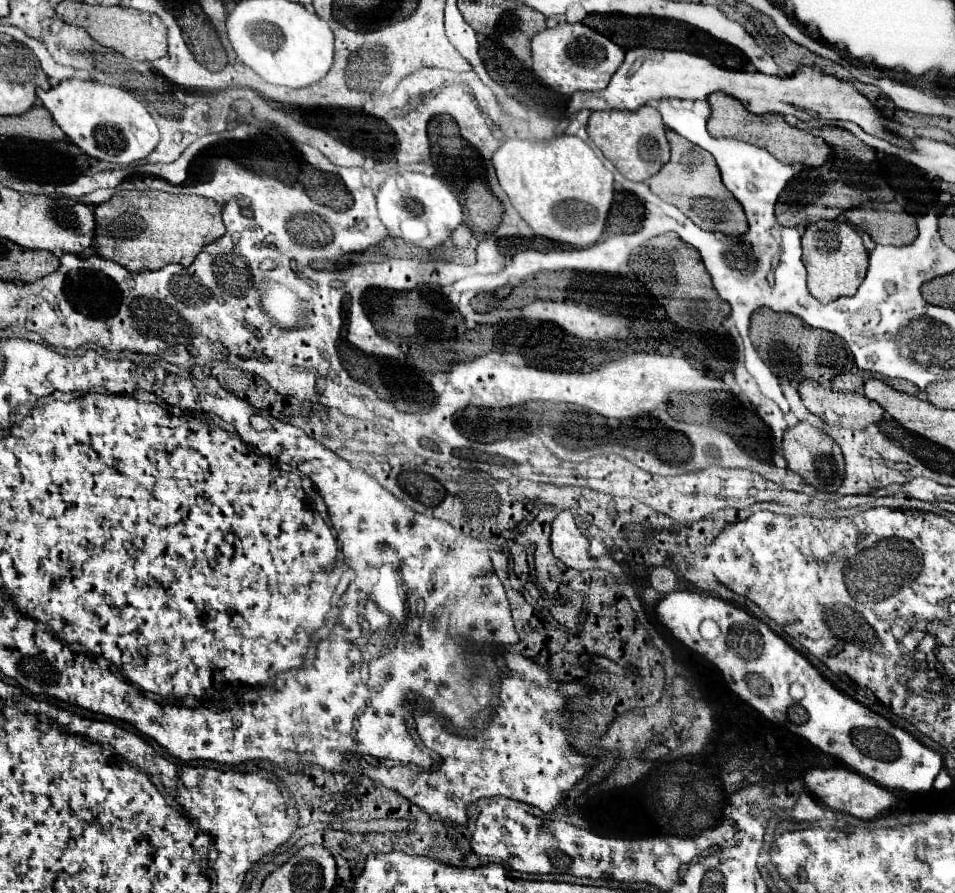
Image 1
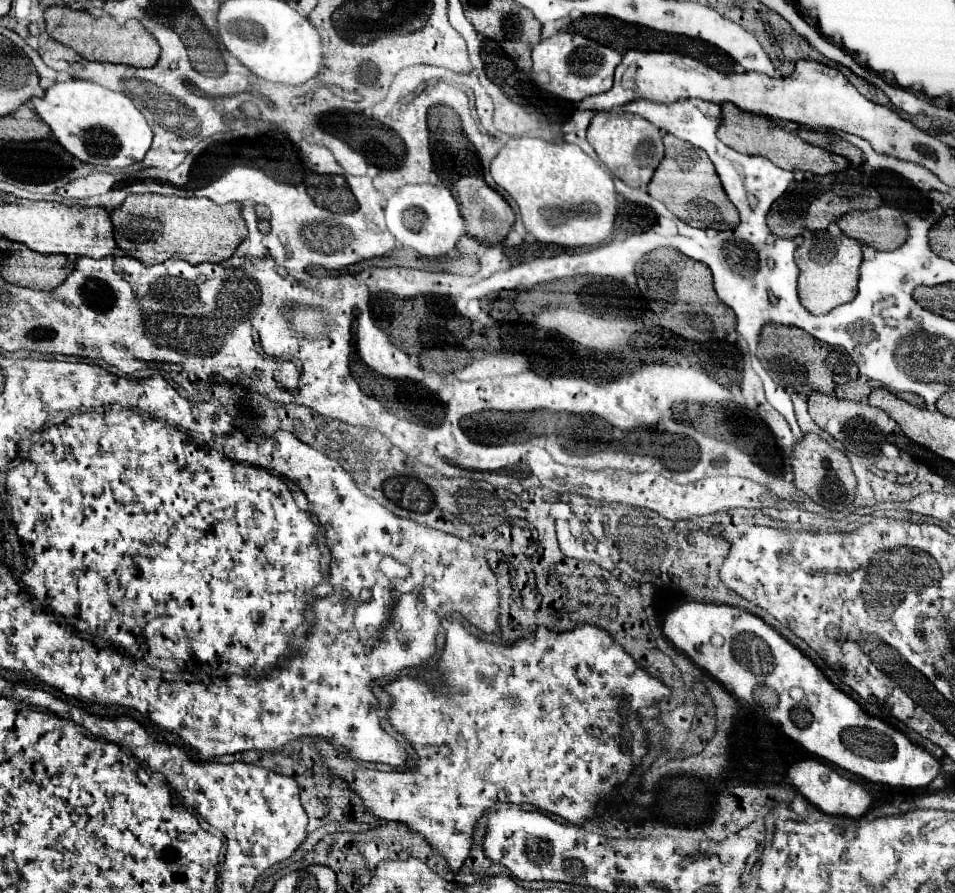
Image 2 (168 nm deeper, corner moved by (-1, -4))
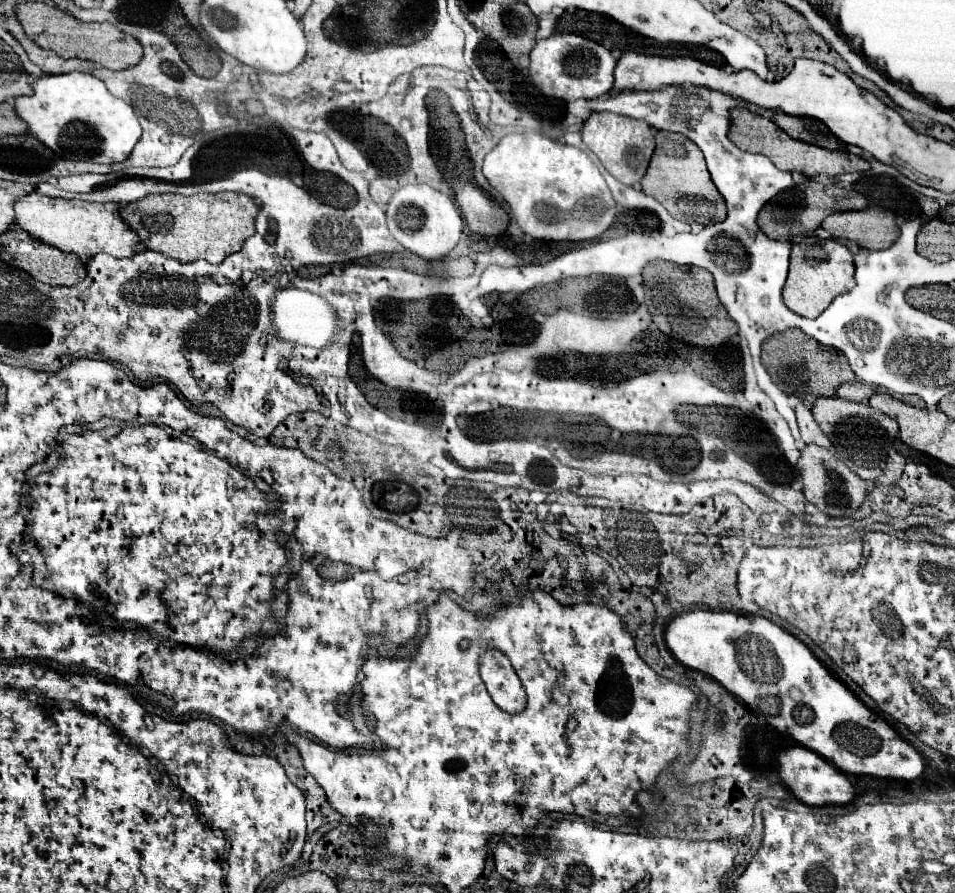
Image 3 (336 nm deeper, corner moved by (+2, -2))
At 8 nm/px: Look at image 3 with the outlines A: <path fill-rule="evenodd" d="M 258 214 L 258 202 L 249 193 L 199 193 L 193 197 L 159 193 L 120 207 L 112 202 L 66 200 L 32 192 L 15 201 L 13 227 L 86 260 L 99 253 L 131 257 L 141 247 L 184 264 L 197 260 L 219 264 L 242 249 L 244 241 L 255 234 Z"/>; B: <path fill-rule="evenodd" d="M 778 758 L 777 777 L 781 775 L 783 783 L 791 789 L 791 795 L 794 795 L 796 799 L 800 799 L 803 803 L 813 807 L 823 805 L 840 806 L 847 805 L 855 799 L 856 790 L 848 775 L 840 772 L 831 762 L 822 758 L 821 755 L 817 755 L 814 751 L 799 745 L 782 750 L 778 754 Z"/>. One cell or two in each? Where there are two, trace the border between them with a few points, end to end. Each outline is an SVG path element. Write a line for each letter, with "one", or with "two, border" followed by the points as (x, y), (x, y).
A: two, border (121, 207), (119, 209), (120, 217), (137, 235), (141, 246)
B: one

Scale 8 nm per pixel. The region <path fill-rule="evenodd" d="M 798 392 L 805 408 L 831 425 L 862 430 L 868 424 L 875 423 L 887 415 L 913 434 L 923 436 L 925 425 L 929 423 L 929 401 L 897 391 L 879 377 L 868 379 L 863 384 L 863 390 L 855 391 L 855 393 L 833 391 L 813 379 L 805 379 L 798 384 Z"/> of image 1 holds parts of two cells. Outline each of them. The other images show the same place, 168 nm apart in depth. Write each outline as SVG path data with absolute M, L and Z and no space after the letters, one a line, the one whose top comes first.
M871 378L863 384L867 398L877 402L887 417L898 421L903 428L913 434L923 436L925 425L929 423L929 401L897 391L880 378Z
M805 379L798 384L798 392L805 408L831 425L862 430L886 416L883 407L867 398L863 390L841 393Z

